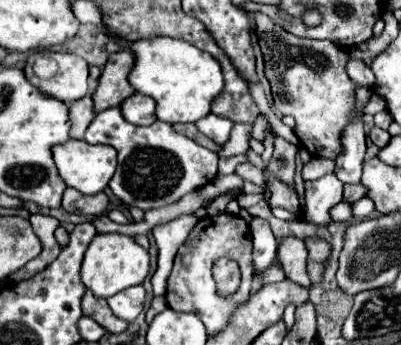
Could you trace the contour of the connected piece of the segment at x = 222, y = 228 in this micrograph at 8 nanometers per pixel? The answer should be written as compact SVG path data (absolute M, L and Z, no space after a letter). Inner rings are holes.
M220 213L220 215L206 215L200 219L190 237L182 243L182 247L176 253L174 259L174 269L168 277L168 293L166 301L168 307L174 311L184 311L184 313L196 313L200 315L202 323L208 329L208 303L242 303L248 299L252 281L254 281L254 261L252 261L252 233L248 223L232 213ZM220 257L230 257L234 259L240 269L242 269L242 283L232 295L220 295L216 291L216 281L212 275L212 265Z

